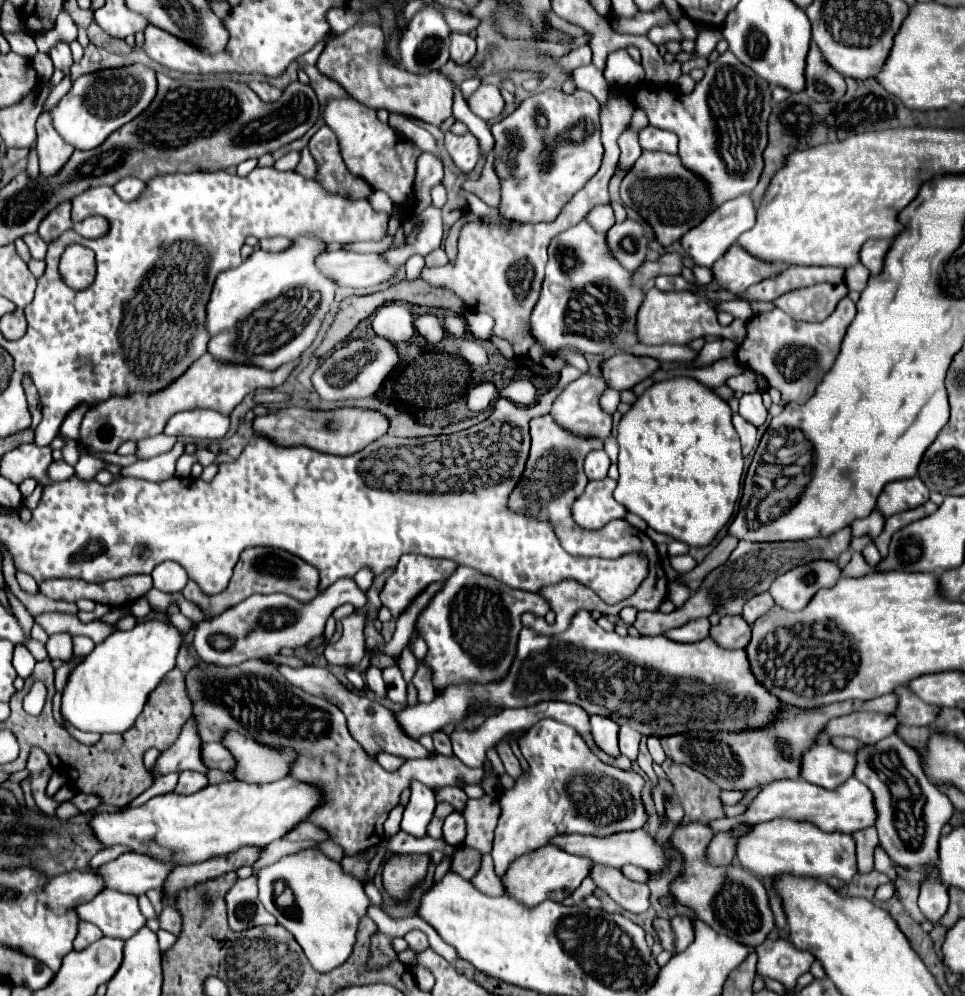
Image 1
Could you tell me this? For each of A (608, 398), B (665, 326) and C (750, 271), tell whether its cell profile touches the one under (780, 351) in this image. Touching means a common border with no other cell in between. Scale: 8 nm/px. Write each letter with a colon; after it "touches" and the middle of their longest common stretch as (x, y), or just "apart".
A: apart
B: touches (745, 332)
C: apart

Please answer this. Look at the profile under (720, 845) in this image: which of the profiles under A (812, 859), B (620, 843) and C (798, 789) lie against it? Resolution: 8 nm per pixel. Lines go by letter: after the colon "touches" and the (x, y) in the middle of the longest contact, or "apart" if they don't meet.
A: touches (733, 845)
B: apart
C: touches (728, 830)

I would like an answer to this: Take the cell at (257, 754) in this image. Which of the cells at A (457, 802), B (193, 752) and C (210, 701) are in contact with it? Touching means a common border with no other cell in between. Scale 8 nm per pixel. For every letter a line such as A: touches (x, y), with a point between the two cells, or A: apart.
A: apart
B: apart
C: touches (266, 745)

